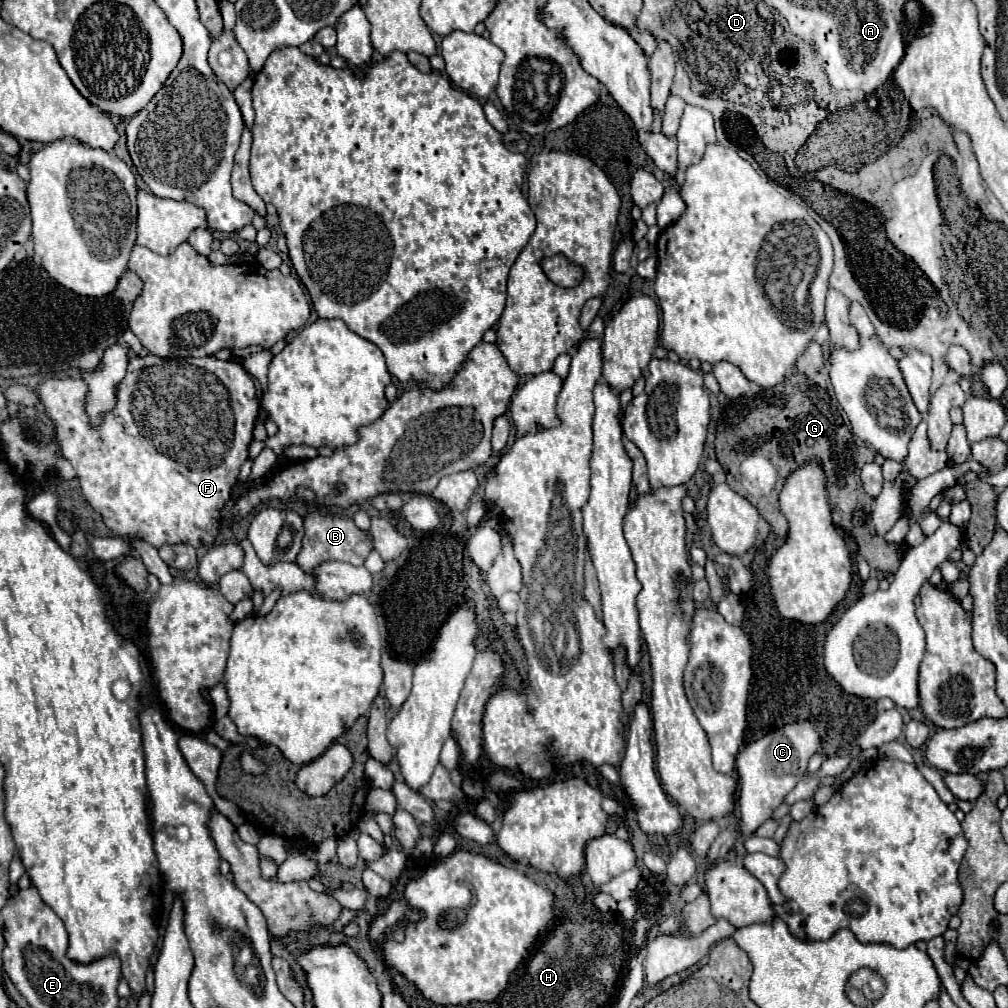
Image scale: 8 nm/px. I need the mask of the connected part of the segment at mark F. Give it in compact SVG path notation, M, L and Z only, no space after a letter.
M139 354L139 356L131 356L129 358L129 368L127 368L127 376L121 382L121 388L117 390L119 402L117 408L113 412L109 412L109 416L105 418L105 424L101 424L101 428L91 428L89 420L85 416L85 382L81 378L51 378L45 380L39 388L37 394L49 414L49 418L55 422L55 434L61 442L61 452L63 456L73 464L79 480L81 480L81 490L83 496L87 498L87 502L93 506L93 510L97 510L103 516L105 526L117 534L117 536L133 536L139 540L149 542L155 548L161 548L163 544L191 544L193 548L201 548L201 546L211 546L213 544L213 536L219 536L219 528L221 528L221 510L225 508L225 504L231 500L231 490L239 478L239 468L241 464L249 458L249 444L253 442L253 424L259 416L259 398L257 398L257 390L253 384L253 378L247 374L247 370L235 362L235 360L219 360L215 356L205 356L205 358L185 358L185 360L161 360L157 356L149 356L149 354Z

